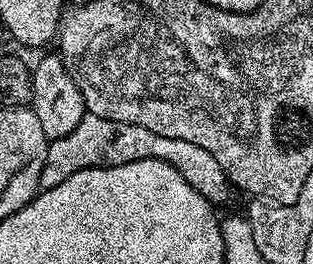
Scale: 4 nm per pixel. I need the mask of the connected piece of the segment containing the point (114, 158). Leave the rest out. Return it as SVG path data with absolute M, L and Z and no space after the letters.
M85 113L84 118L70 132L70 136L53 138L49 141L48 151L46 152L46 164L42 164L42 176L40 177L40 190L49 190L66 176L74 176L74 172L82 172L86 168L95 166L117 166L118 164L130 164L134 160L162 160L178 172L208 202L219 204L227 200L231 194L234 194L234 187L229 182L222 164L214 160L206 148L198 148L198 144L190 144L187 140L174 140L170 136L158 136L158 132L150 132L150 128L138 128L138 124L122 124L114 120L106 120L102 116L94 116Z

